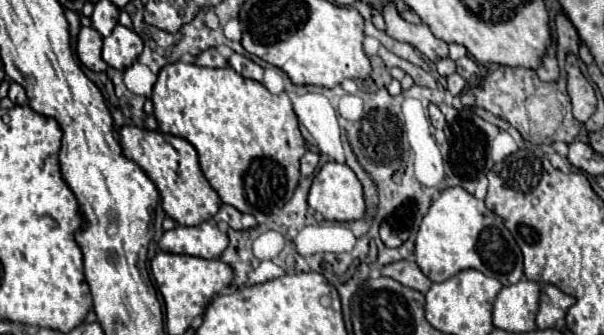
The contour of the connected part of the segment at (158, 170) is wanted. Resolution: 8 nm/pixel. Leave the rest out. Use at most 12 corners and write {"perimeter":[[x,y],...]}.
{"perimeter":[[136,126],[124,156],[156,184],[164,212],[196,226],[220,196],[188,140]]}

